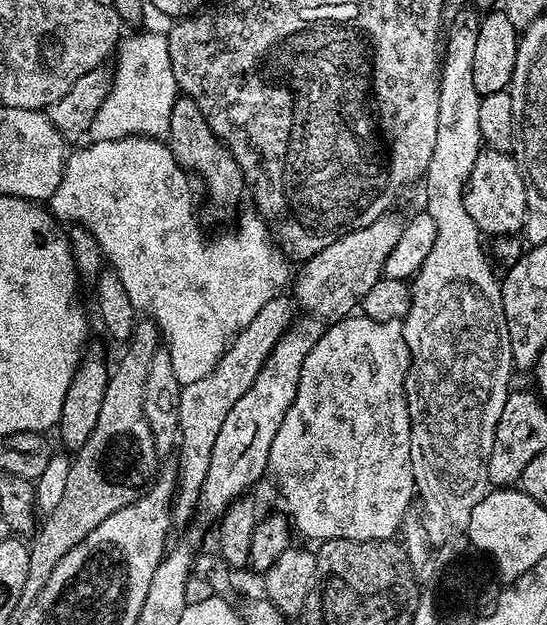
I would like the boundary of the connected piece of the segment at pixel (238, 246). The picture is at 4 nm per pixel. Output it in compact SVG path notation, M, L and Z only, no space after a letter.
M128 137L124 139L106 140L105 142L89 141L89 146L84 146L81 150L73 149L68 155L68 161L64 163L64 175L58 184L58 188L52 193L51 198L47 199L46 206L53 218L60 224L75 224L85 226L93 234L95 240L100 245L103 257L107 265L122 282L126 290L126 295L130 298L130 304L137 312L148 312L147 317L155 322L160 329L160 337L170 356L170 364L174 364L174 376L178 376L181 387L194 384L194 380L205 378L220 362L220 357L228 349L229 342L236 337L240 331L266 308L266 304L271 298L277 297L284 285L289 285L287 257L278 255L272 251L274 247L273 239L270 237L269 227L263 218L255 213L248 214L240 222L240 238L220 238L217 242L207 242L204 234L200 231L200 222L196 219L196 202L192 199L192 186L188 183L190 179L189 171L185 170L171 149L163 141L149 137Z

